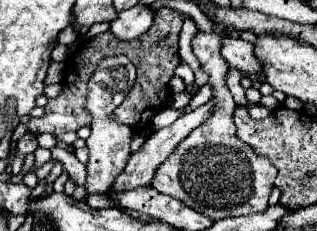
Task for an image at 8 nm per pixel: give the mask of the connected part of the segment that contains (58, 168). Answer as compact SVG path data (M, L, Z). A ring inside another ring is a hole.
M57 162L51 169L48 176L46 176L46 190L44 190L44 196L50 195L54 192L53 182L61 175L63 171L63 166L60 162Z

